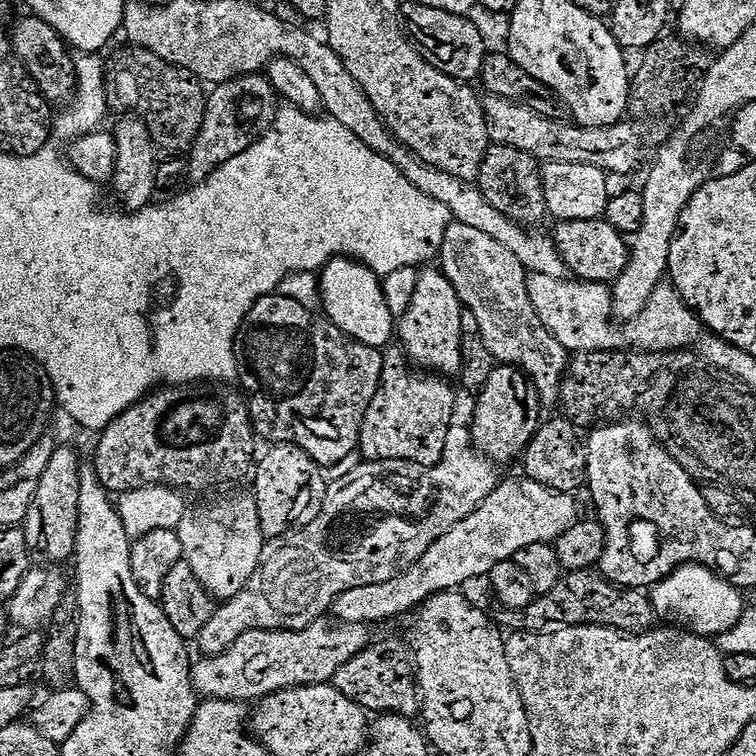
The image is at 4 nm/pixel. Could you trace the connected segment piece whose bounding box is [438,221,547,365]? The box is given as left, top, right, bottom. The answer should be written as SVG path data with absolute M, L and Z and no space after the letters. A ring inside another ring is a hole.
M453 221L446 230L439 254L440 268L455 288L461 304L478 324L482 340L499 363L512 365L512 340L536 336L544 340L547 329L530 298L528 271L504 244L474 226Z

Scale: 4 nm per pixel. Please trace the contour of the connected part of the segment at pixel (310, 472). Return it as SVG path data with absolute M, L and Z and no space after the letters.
M272 444L269 449L265 456L263 453L259 457L254 468L254 499L260 519L260 531L265 537L271 538L307 524L320 510L325 484L319 476L319 472L322 472L321 464L310 458L306 450L302 450L296 444Z

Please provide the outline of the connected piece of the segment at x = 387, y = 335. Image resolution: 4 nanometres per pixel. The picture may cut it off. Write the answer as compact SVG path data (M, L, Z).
M337 258L319 273L323 315L347 336L371 348L387 349L394 340L394 317L386 302L381 277L373 268L355 258Z

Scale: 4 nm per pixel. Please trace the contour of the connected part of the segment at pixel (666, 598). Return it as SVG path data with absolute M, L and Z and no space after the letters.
M695 562L680 565L667 578L659 580L650 592L652 605L661 621L709 638L718 638L738 626L746 611L744 596L731 580Z

